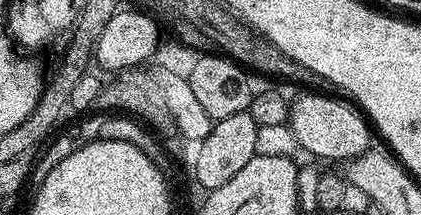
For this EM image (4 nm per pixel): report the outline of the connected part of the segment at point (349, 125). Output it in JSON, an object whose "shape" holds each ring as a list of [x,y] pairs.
{"shape":[[[303,93],[296,103],[292,102],[289,107],[291,132],[302,150],[304,147],[309,154],[316,155],[319,159],[356,159],[372,146],[372,128],[358,106],[352,105],[346,98],[330,99],[331,97],[327,93]]]}

